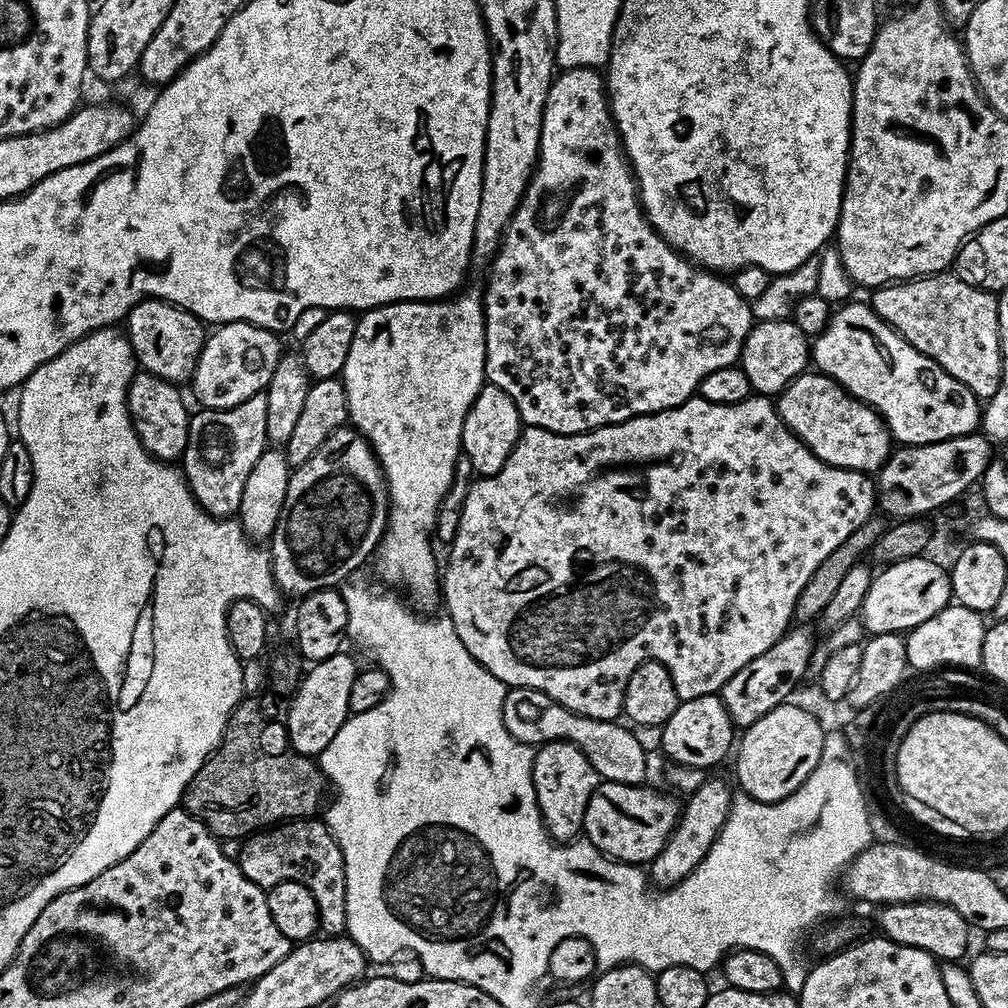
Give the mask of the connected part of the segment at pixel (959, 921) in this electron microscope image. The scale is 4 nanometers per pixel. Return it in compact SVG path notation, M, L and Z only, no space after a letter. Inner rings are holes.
M915 900L905 904L885 904L879 912L879 931L889 940L929 952L940 962L960 962L965 959L964 955L969 955L970 926L964 921L962 914L958 914L958 910L950 906L933 904L930 900Z

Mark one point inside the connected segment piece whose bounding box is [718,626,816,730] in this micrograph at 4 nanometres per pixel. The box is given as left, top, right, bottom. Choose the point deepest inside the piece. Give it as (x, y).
(762, 685)

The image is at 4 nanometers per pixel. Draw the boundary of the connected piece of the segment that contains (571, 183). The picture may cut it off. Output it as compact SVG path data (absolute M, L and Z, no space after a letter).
M568 68L553 79L542 114L540 158L536 162L536 170L524 191L522 202L504 229L504 239L491 259L490 267L488 285L482 288L486 326L484 374L487 383L510 394L521 421L527 427L556 432L559 436L577 436L579 432L592 432L607 424L621 424L623 420L635 416L650 416L665 408L685 404L697 395L706 374L733 367L739 361L744 340L754 323L752 312L748 309L751 308L749 301L741 298L731 279L692 263L689 257L681 256L653 230L640 206L638 181L632 175L632 165L624 155L624 145L620 143L620 132L612 121L605 77L594 68Z

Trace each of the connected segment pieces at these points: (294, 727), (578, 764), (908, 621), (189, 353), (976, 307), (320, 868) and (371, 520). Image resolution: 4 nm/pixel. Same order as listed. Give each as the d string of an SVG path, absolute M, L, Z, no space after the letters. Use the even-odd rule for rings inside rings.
M341 650L332 657L311 665L291 697L292 705L288 708L286 723L288 726L288 743L293 752L301 756L319 757L320 753L334 742L336 734L349 718L350 686L354 686L354 678L358 671L356 660Z
M551 740L549 744L541 744L535 749L532 777L540 813L552 839L557 842L577 839L584 827L586 806L602 783L602 777L596 772L590 758L578 745L571 744L568 740Z
M924 554L910 557L909 560L881 567L881 572L877 571L873 575L872 585L870 590L866 590L864 604L858 613L869 633L904 634L948 607L953 599L952 577L946 571L945 565L943 568L927 558Z
M145 298L133 305L126 317L126 335L136 363L143 371L180 386L191 381L192 371L206 339L206 324L199 316L168 300Z
M945 270L934 276L921 276L895 284L884 284L871 293L875 312L914 350L926 354L946 374L966 386L986 402L1000 385L1000 301L991 292L962 282L955 271Z
M323 819L285 820L253 832L241 843L238 863L242 874L265 890L291 880L306 886L306 890L314 894L323 931L330 936L339 936L347 929L344 859L334 834Z
M351 426L331 432L326 442L322 442L322 446L318 446L318 450L306 458L306 462L291 469L286 486L286 502L282 502L278 526L270 537L272 576L276 579L276 587L285 597L301 598L323 588L335 589L340 583L343 585L349 579L347 576L358 571L367 560L369 563L375 553L384 536L384 529L388 527L389 507L390 497L384 472L368 441Z

